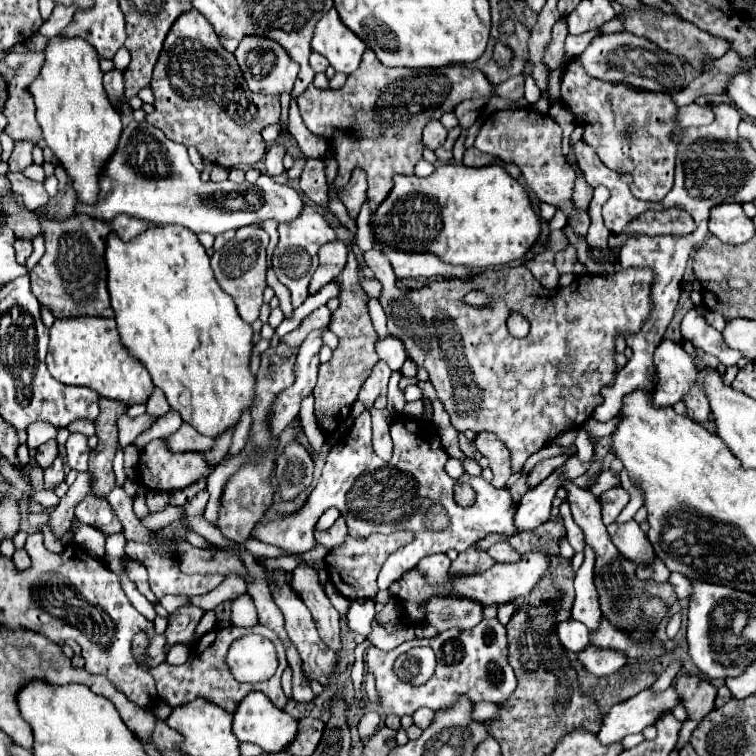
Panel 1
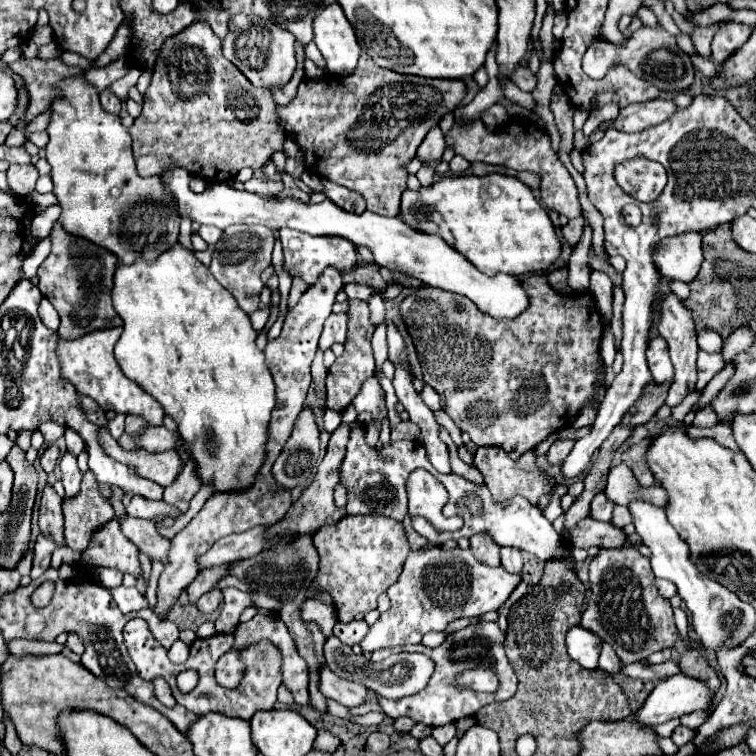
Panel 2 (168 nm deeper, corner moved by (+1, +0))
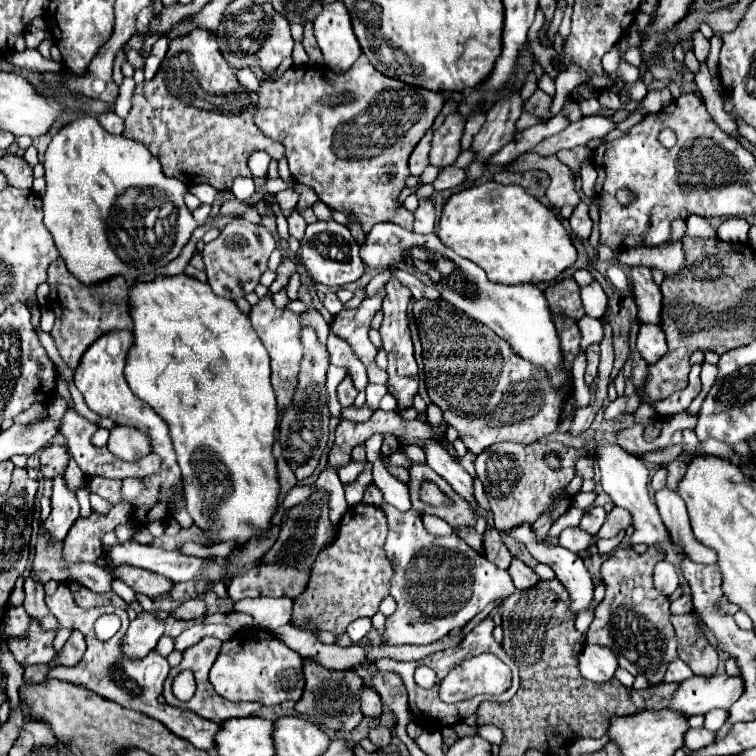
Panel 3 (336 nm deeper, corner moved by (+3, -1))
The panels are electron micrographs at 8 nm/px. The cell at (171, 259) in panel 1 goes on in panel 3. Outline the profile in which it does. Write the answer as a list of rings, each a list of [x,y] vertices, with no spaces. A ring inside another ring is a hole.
[[[177,274],[177,276],[157,276],[151,282],[135,282],[129,286],[129,312],[133,318],[133,346],[127,352],[127,362],[125,362],[125,380],[129,388],[133,390],[135,396],[139,396],[145,404],[149,404],[169,426],[171,430],[171,440],[173,448],[177,452],[177,462],[183,472],[183,492],[187,498],[187,510],[193,522],[199,528],[211,528],[217,532],[219,528],[219,538],[221,540],[237,540],[243,544],[251,536],[259,536],[263,530],[269,528],[269,520],[275,514],[275,504],[277,504],[277,468],[275,460],[271,454],[273,440],[275,440],[275,430],[277,430],[277,402],[275,402],[275,392],[271,388],[271,370],[269,370],[269,354],[265,346],[261,344],[257,332],[253,330],[249,318],[235,306],[233,300],[225,300],[221,296],[215,296],[215,292],[209,288],[209,284],[199,282],[197,278],[189,278],[187,274]]]

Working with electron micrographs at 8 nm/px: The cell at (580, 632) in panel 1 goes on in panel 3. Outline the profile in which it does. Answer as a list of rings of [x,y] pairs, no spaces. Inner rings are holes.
[[[585,644],[583,650],[577,654],[577,660],[583,678],[591,682],[607,682],[617,670],[617,660],[613,652],[609,652],[609,648],[605,646]]]

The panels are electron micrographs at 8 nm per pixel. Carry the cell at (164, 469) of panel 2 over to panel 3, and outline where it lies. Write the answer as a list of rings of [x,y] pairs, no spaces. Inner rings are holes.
[[[69,410],[65,412],[63,422],[61,422],[61,434],[63,434],[65,440],[67,440],[67,450],[69,450],[69,454],[75,458],[75,462],[79,464],[79,468],[83,470],[85,476],[105,476],[105,478],[117,478],[117,480],[121,480],[121,478],[127,478],[127,476],[145,478],[145,476],[157,474],[157,472],[161,470],[161,458],[159,458],[155,452],[151,452],[149,456],[145,456],[145,458],[141,458],[141,460],[125,462],[125,460],[113,456],[113,454],[107,450],[107,446],[101,446],[101,448],[99,448],[99,446],[93,446],[93,444],[91,444],[91,438],[93,438],[93,434],[95,434],[97,428],[99,428],[97,424],[93,424],[93,422],[85,420],[83,416],[79,416],[77,412],[69,412]]]

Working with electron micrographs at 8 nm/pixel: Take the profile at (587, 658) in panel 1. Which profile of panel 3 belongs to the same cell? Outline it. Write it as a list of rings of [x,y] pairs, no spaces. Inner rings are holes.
[[[673,660],[669,666],[667,666],[667,672],[665,672],[665,682],[681,682],[681,680],[685,680],[685,678],[689,678],[689,676],[693,676],[693,672],[691,672],[691,668],[687,668],[685,664],[683,664],[683,660]]]

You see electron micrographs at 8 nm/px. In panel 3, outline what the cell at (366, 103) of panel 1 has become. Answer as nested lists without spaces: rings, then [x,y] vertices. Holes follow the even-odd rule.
[[[361,54],[349,72],[343,72],[339,76],[329,70],[323,70],[319,74],[319,68],[313,66],[291,66],[279,80],[263,82],[257,94],[259,104],[255,112],[255,124],[265,136],[281,142],[287,148],[285,152],[289,170],[297,182],[311,186],[317,192],[319,200],[327,206],[343,214],[353,212],[365,232],[369,232],[369,228],[377,222],[393,222],[407,230],[413,230],[413,212],[401,206],[397,198],[405,188],[405,180],[409,176],[407,160],[413,148],[433,126],[437,114],[445,104],[445,96],[441,92],[419,88],[417,94],[415,86],[377,72],[369,60],[365,60],[365,54]],[[331,96],[353,96],[353,100],[345,100],[343,104],[325,102],[325,98]]]

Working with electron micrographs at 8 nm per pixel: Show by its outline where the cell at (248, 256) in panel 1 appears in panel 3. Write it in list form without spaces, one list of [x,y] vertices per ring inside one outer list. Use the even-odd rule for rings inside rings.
[[[233,220],[227,224],[219,238],[205,246],[203,260],[205,260],[205,272],[209,276],[209,286],[217,296],[237,300],[245,298],[255,290],[259,284],[261,274],[267,270],[269,254],[277,248],[275,238],[263,228],[261,224],[251,224],[247,220]]]

